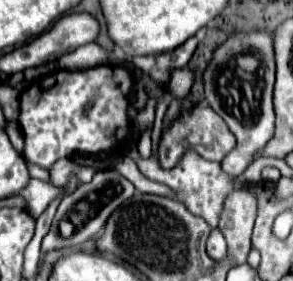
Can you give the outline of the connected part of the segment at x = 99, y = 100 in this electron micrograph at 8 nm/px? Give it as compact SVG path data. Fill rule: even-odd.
M97 66L97 68L89 68L89 70L77 70L77 72L71 72L71 70L57 70L53 74L47 74L43 78L39 78L39 82L33 82L29 84L23 92L21 92L21 114L19 114L19 124L23 128L23 138L25 138L25 146L23 146L23 158L31 164L37 164L45 170L49 170L57 160L61 158L71 158L75 154L101 154L101 152L111 152L111 150L117 150L119 144L121 144L121 138L125 132L131 130L131 120L129 120L129 106L131 106L131 90L133 90L133 76L129 70L125 70L123 66ZM93 100L93 106L87 108L87 104Z

